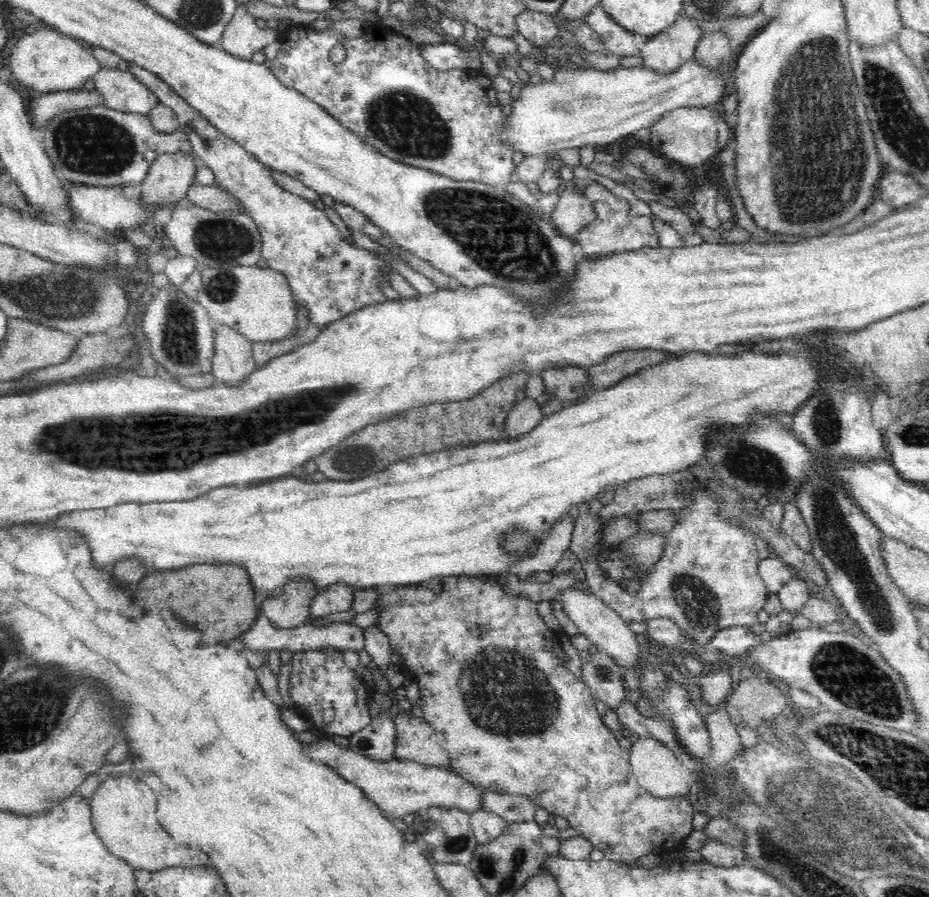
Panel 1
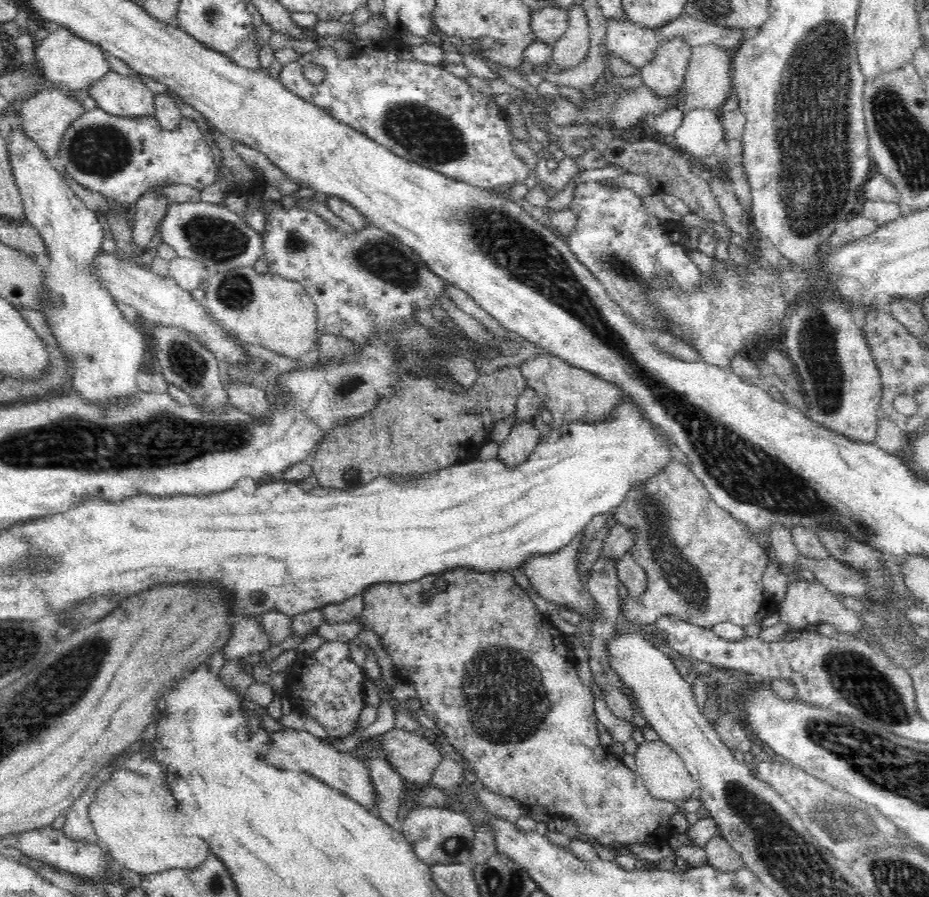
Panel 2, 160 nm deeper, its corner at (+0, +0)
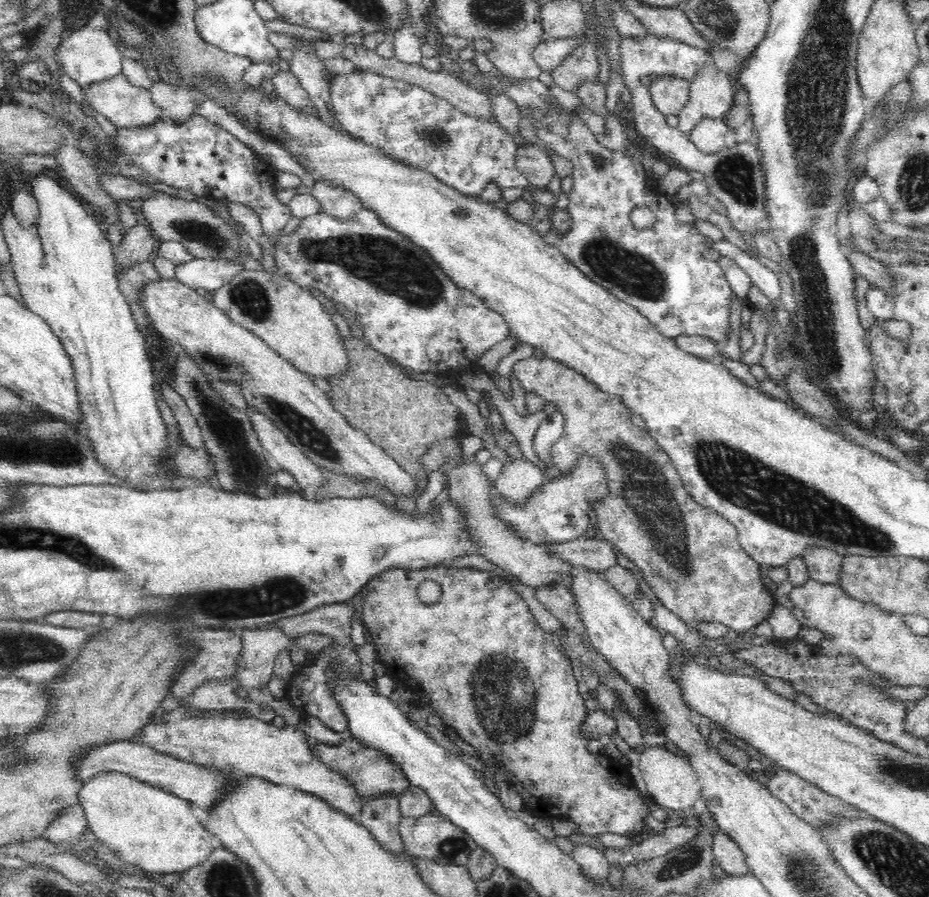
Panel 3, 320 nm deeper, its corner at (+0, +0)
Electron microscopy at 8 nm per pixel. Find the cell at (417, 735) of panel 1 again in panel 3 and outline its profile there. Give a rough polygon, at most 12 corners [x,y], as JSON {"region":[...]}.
{"region":[[356,739],[313,742],[313,755],[363,798],[410,785],[395,762]]}

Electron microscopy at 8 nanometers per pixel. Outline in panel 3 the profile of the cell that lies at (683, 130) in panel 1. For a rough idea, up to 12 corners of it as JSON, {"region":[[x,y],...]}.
{"region":[[704,118],[688,136],[700,152],[726,146],[725,120]]}

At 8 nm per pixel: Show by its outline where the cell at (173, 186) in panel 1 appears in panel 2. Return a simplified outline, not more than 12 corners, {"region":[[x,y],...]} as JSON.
{"region":[[154,186],[136,202],[134,244],[145,249],[167,213]]}

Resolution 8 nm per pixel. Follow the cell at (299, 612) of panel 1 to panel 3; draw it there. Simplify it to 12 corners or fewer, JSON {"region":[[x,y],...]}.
{"region":[[279,626],[243,629],[232,679],[268,685],[290,638]]}

